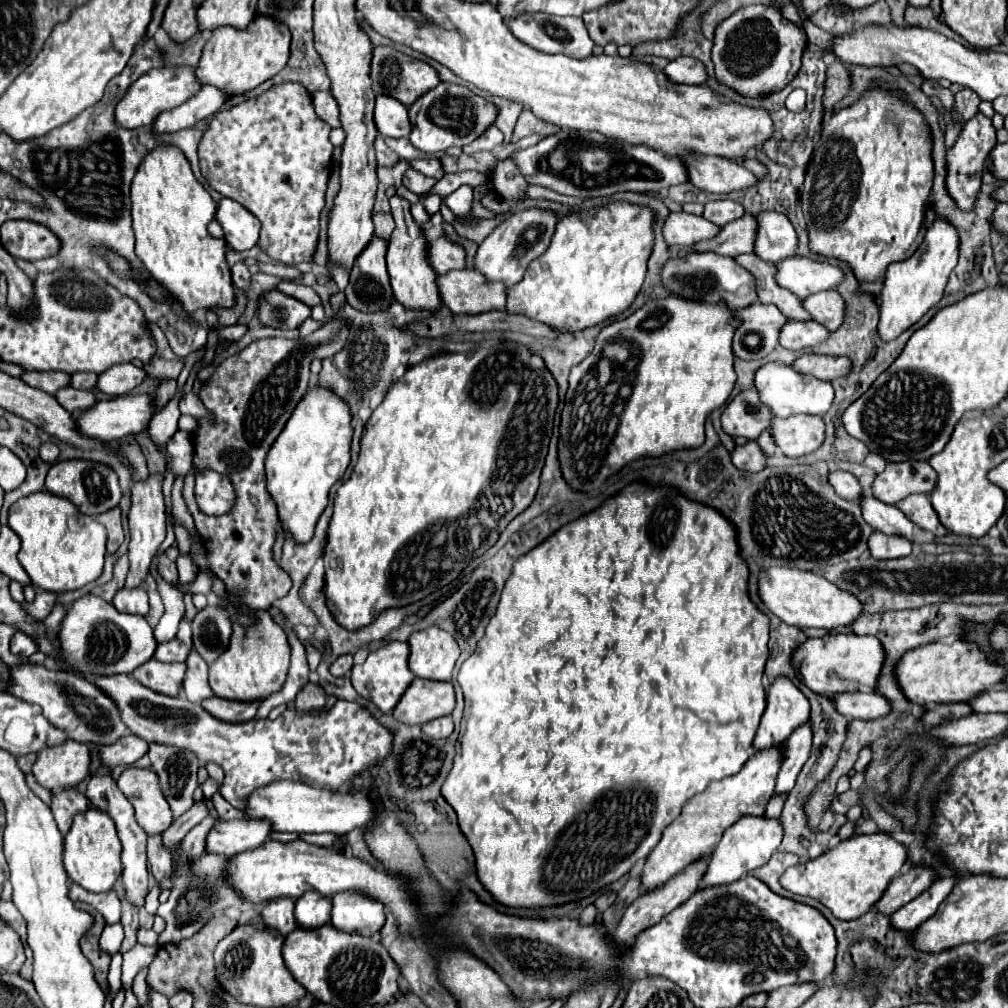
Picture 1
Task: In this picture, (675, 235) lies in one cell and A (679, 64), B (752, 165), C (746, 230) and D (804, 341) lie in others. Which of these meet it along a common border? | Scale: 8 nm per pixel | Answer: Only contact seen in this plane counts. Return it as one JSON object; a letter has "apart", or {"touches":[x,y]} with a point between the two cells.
{"A":"apart","B":"apart","C":{"touches":[711,239]},"D":"apart"}

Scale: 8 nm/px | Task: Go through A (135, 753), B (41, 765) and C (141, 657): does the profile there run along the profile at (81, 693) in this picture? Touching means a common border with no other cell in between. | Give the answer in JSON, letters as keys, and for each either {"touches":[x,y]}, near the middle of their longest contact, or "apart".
{"A":{"touches":[114,742]},"B":{"touches":[78,740]},"C":{"touches":[72,669]}}

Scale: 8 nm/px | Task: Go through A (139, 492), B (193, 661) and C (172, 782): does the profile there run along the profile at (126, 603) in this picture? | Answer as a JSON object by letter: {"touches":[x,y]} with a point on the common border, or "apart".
{"A":{"touches":[131,588]},"B":"apart","C":"apart"}

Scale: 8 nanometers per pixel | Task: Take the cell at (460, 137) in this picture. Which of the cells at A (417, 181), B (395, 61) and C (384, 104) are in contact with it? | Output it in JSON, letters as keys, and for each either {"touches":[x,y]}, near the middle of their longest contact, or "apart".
{"A":"apart","B":{"touches":[425,92]},"C":{"touches":[410,121]}}

